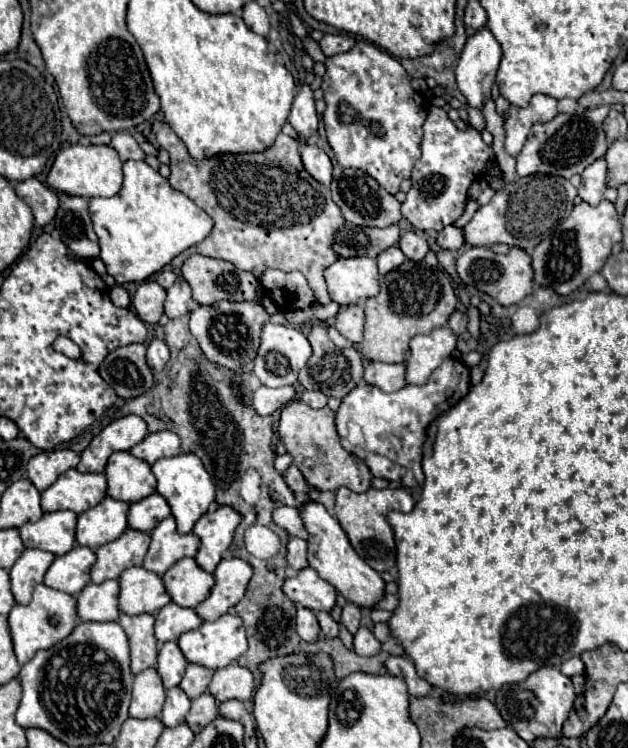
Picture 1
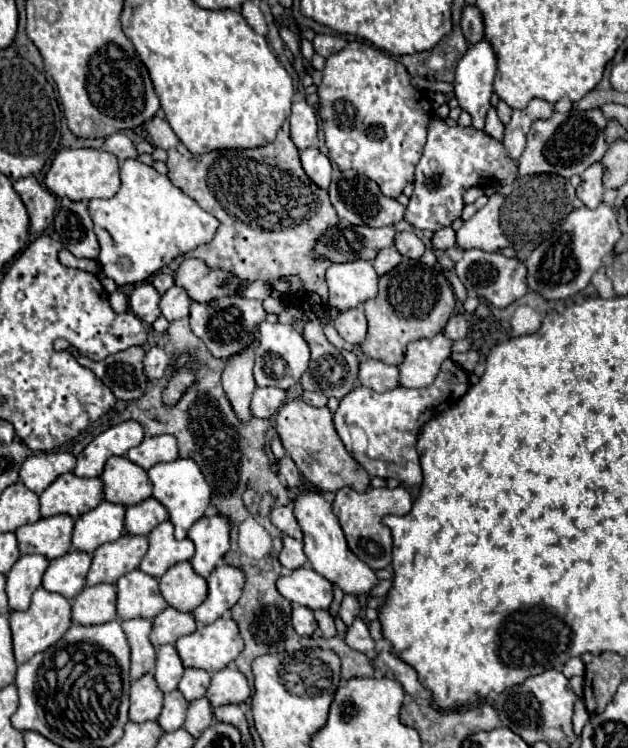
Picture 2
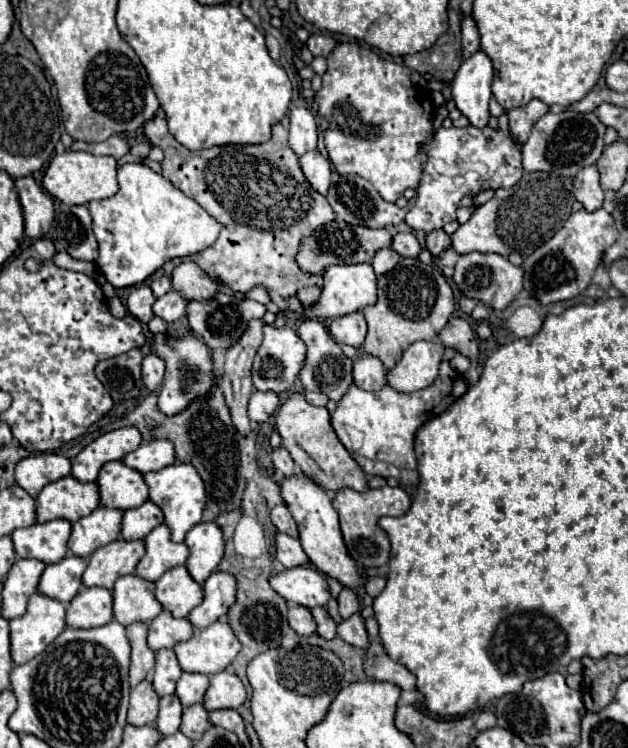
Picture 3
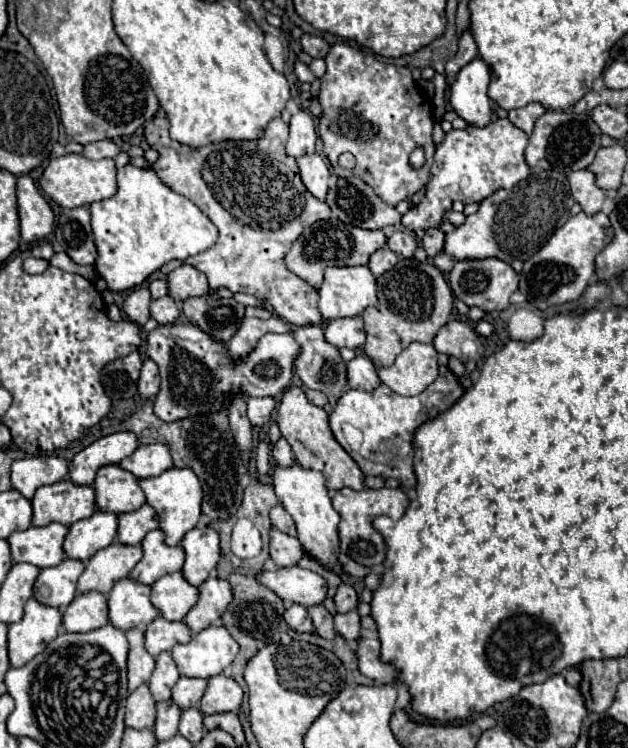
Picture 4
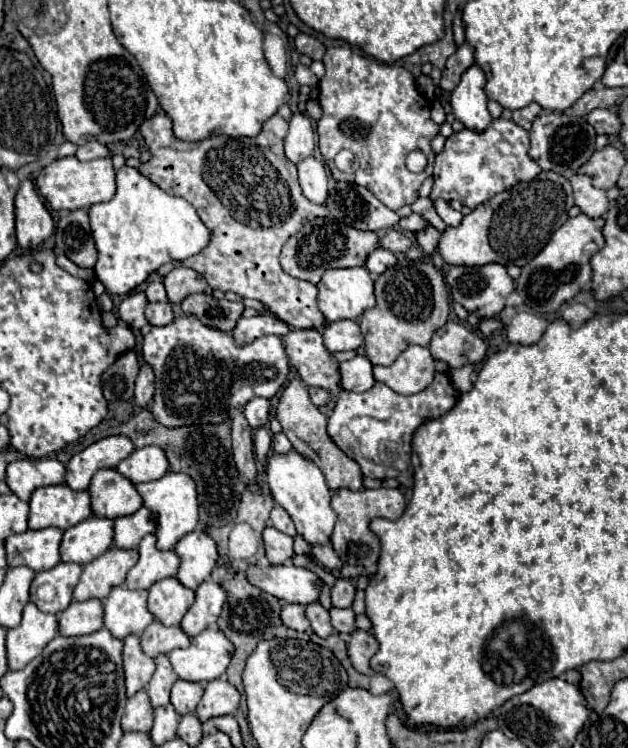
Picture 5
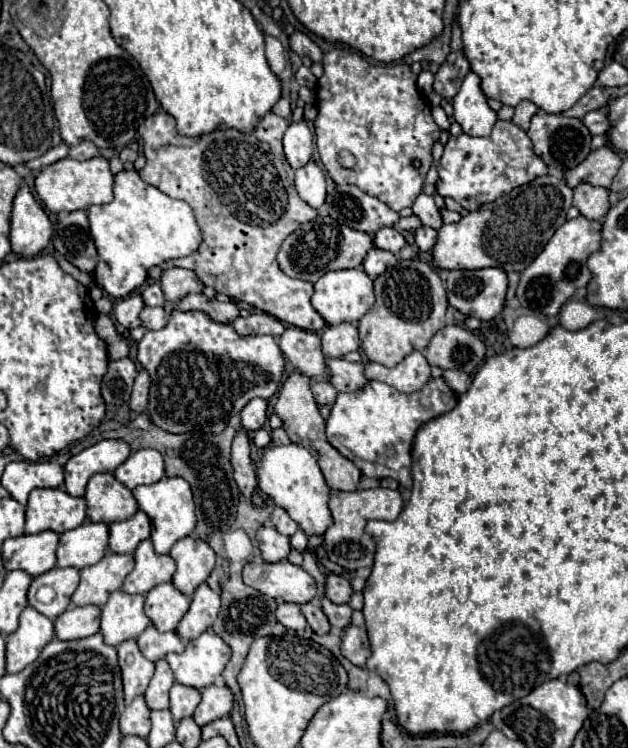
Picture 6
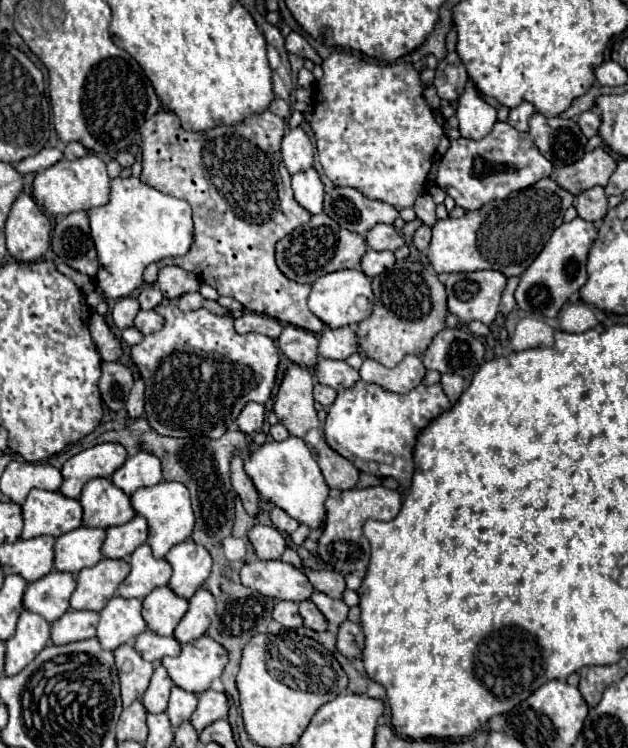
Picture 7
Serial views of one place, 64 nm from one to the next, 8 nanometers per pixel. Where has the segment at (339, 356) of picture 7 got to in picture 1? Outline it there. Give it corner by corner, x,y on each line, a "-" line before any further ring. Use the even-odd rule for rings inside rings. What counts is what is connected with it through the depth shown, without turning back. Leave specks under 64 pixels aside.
358,304
342,306
338,310
338,314
336,314
334,326
352,344
362,342
362,334
364,334
364,308
358,306

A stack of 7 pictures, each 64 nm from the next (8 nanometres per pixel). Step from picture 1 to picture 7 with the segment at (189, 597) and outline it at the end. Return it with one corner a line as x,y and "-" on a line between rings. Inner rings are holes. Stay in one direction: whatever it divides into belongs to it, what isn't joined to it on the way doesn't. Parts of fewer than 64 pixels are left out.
168,586
154,588
142,602
142,618
148,630
158,636
172,636
186,610
188,602
178,598

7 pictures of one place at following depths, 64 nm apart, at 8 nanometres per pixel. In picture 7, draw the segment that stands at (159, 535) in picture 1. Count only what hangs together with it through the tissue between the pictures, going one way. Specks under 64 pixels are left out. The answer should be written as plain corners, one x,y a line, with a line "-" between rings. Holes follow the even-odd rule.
148,544
138,546
130,556
130,574
118,586
122,598
144,598
154,588
166,586
172,576
172,566
164,558
154,558

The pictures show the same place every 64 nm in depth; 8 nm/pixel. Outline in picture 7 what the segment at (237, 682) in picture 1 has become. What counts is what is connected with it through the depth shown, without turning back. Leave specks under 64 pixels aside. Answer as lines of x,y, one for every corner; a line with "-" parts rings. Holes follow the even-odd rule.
206,690
198,696
198,706
190,718
190,724
202,732
208,724
226,718
228,716
228,700
226,694
222,692
214,692
214,690

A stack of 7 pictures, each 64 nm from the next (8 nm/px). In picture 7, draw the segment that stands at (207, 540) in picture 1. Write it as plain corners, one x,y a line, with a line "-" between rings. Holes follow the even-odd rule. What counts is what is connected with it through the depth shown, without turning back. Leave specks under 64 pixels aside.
192,540
176,544
168,554
166,560
172,566
170,588
176,596
188,600
210,576
212,556
208,550

